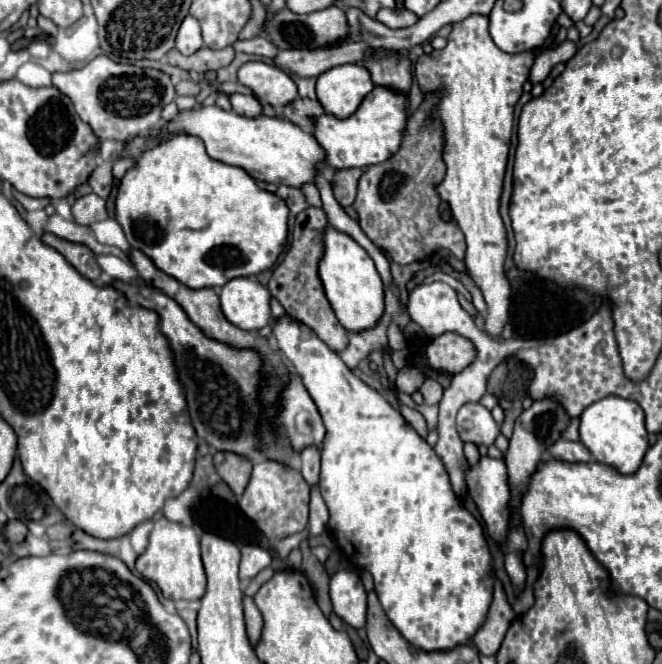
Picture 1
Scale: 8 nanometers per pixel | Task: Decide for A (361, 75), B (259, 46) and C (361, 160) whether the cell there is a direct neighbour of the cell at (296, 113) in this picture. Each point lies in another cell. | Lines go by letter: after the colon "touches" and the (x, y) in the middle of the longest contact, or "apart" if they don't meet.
A: touches (321, 105)
B: apart
C: touches (314, 121)

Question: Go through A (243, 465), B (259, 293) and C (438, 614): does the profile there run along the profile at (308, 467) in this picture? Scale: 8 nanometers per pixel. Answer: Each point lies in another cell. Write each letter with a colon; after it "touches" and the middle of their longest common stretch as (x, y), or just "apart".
A: apart
B: apart
C: touches (320, 465)

